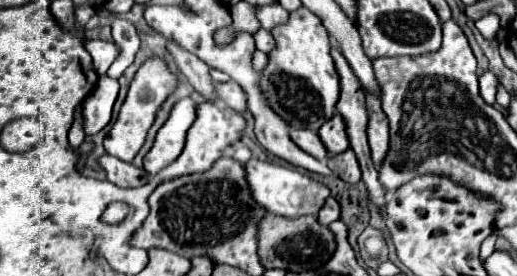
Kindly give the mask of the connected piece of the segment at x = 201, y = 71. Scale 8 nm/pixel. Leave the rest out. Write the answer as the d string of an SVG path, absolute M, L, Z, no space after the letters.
M170 45L168 47L170 55L174 57L174 63L176 67L180 69L180 73L188 79L188 83L194 87L194 91L198 91L208 103L216 103L216 93L214 93L214 81L212 77L208 75L208 65L202 63L196 55L176 47L176 45Z

